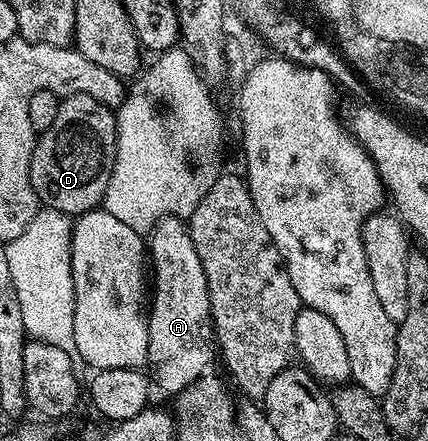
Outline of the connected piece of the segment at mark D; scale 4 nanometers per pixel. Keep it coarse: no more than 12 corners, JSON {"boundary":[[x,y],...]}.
{"boundary":[[64,97],[36,137],[31,186],[70,218],[105,199],[114,109]]}

